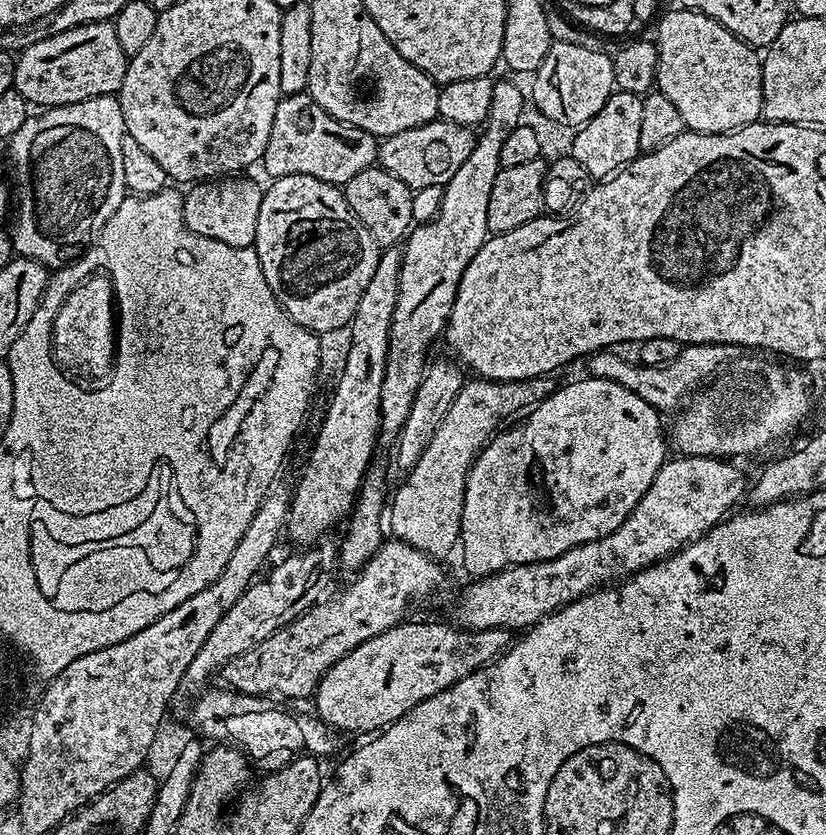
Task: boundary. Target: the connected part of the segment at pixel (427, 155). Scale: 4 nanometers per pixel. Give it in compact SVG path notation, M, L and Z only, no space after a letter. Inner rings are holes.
M435 119L402 134L385 136L379 141L376 150L376 164L385 168L398 182L406 182L413 190L426 186L443 186L454 178L458 166L466 162L470 150L474 150L477 133L466 126L458 126L449 120Z

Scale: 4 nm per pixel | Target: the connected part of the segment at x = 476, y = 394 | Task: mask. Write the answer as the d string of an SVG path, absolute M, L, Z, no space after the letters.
M551 375L533 380L469 379L458 398L454 398L454 406L450 406L446 418L442 418L442 426L434 430L434 438L430 438L430 446L426 446L422 458L418 458L416 465L405 475L408 477L391 495L390 511L386 516L391 535L422 550L427 556L445 558L450 555L452 547L455 549L460 543L468 471L476 461L476 455L501 425L508 422L503 420L510 419L515 412L531 410L551 396L558 387L557 381L552 380L555 379Z

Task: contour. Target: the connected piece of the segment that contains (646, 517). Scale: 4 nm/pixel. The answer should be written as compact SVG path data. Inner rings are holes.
M677 455L676 460L672 459L665 459L658 474L654 474L654 482L650 482L650 490L646 490L646 494L642 494L638 506L634 506L634 510L630 510L626 522L622 522L622 526L618 526L618 530L606 534L600 540L586 542L582 546L574 546L558 558L529 564L515 564L513 568L503 568L501 572L481 576L468 582L472 584L465 586L464 593L461 594L460 601L456 604L455 623L459 627L473 628L474 630L527 629L529 626L537 624L543 616L548 616L564 605L582 598L587 592L594 592L597 588L619 582L631 573L641 572L642 569L666 559L667 556L673 556L687 544L693 544L699 536L705 536L713 526L725 519L737 507L735 504L745 495L744 472L736 465L739 463L733 462L731 459L719 456L681 455Z

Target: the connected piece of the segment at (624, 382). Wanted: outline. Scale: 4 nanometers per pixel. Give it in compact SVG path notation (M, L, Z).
M726 344L683 345L678 358L674 358L674 362L663 364L657 368L639 362L631 364L630 361L623 360L616 352L619 351L605 350L592 353L586 360L586 364L588 364L587 375L597 376L603 380L618 382L622 386L626 386L626 390L638 394L638 398L642 398L642 402L650 402L650 406L654 406L664 414L672 411L675 413L677 410L683 409L689 397L701 386L707 385L721 371L719 368L724 363L725 367L730 360L730 355L728 356L730 348Z

